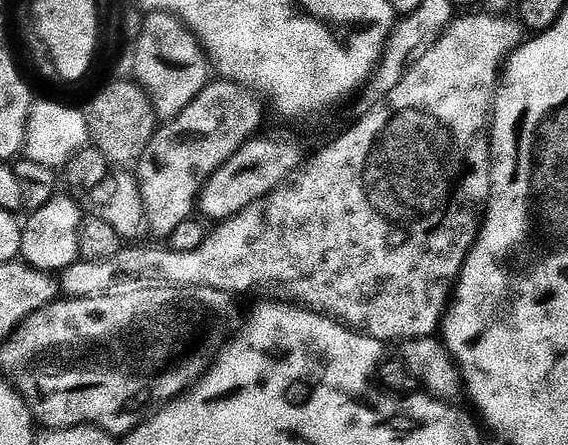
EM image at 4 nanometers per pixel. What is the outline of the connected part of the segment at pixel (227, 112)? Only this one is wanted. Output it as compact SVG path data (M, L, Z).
M214 80L202 89L200 96L184 108L176 117L163 121L158 131L152 136L144 156L136 164L138 187L144 200L146 222L154 229L154 234L162 240L169 239L180 224L184 224L195 213L198 195L213 174L235 154L245 142L259 133L262 126L262 102L253 89L242 86L239 82Z

